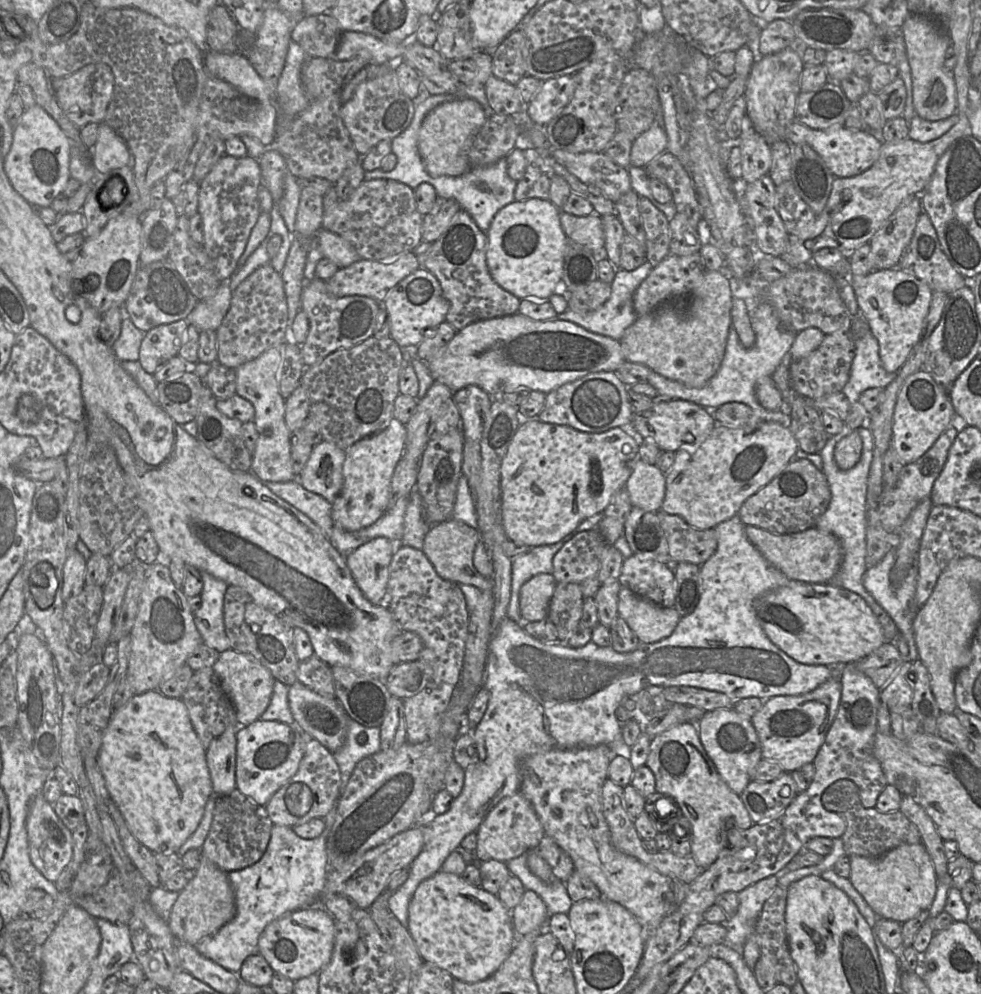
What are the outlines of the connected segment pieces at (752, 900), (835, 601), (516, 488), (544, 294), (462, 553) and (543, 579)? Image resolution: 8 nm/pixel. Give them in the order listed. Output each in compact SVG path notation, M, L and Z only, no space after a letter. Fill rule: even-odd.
M771 875L737 893L738 910L724 923L727 934L722 943L742 955L747 938L755 933L755 926L765 901L778 885L778 875Z
M791 580L786 586L755 599L755 612L770 641L802 664L841 667L864 659L886 642L879 621L866 601L859 595L832 583Z
M538 419L522 420L500 466L499 517L508 540L536 547L560 541L584 519L602 513L617 491L625 487L639 458L640 439L619 427L602 433L580 432Z
M531 198L514 201L494 216L487 234L486 263L493 280L518 299L548 300L562 285L568 237L560 222L561 210L550 200Z
M449 519L430 527L421 550L441 578L457 584L473 585L480 590L493 589L492 578L482 576L473 565L473 553L479 541L478 529L473 529L462 521Z
M538 574L520 588L519 609L523 622L536 622L547 617L548 606L556 580L550 574Z

